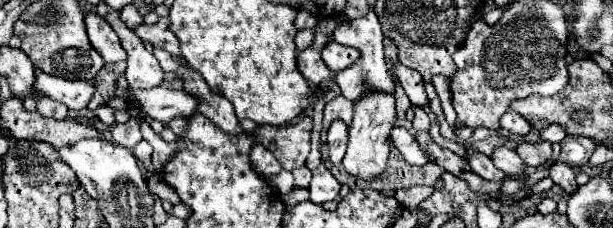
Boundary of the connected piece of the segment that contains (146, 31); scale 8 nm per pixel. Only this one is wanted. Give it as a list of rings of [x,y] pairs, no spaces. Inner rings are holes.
[[[159,19],[159,23],[155,23],[155,25],[139,25],[137,29],[135,29],[135,33],[143,39],[143,41],[147,41],[147,43],[151,43],[151,45],[157,45],[159,49],[165,49],[165,51],[169,51],[171,55],[175,55],[175,57],[181,57],[181,51],[179,51],[179,41],[177,41],[177,37],[169,31],[169,19]]]

